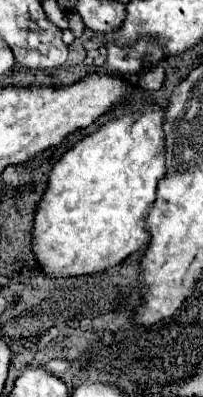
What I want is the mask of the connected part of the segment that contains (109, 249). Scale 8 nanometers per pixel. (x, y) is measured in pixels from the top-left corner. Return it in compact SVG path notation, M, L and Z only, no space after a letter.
M148 106L142 110L140 116L136 116L136 120L130 124L130 116L126 118L116 118L110 120L108 124L104 124L102 128L98 128L96 132L92 132L90 136L86 136L84 140L80 140L74 148L70 148L52 168L50 176L48 176L48 186L44 190L42 200L36 204L36 212L34 212L34 230L32 230L32 244L30 250L38 262L38 268L42 272L46 272L52 278L68 278L68 276L82 276L82 274L96 274L102 272L110 266L116 266L120 262L124 262L132 252L142 250L148 244L148 232L144 228L146 216L152 208L152 202L156 198L156 184L158 180L164 176L166 172L166 164L164 164L164 134L162 134L162 122L164 122L164 108L160 106Z

